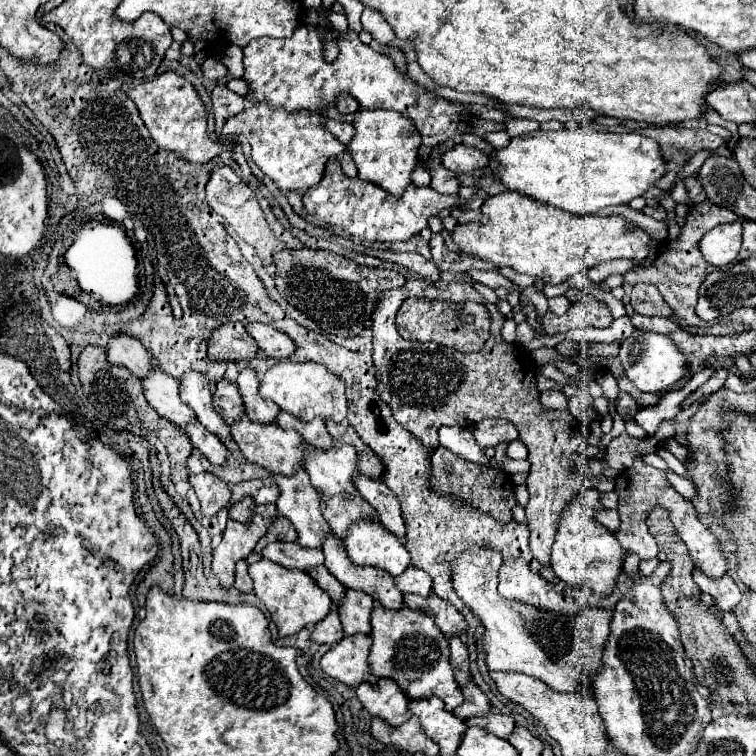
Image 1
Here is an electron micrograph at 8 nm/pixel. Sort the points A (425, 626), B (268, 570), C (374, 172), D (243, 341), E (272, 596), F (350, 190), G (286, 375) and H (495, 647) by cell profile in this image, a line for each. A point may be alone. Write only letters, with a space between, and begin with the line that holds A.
A
B E
C
D
F
G
H

